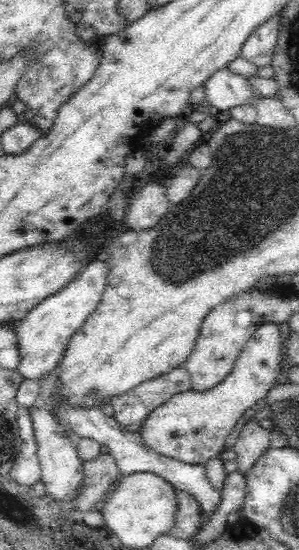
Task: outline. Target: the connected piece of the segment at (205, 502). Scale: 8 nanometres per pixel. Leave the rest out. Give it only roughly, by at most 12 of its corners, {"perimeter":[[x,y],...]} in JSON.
{"perimeter":[[61,408],[76,438],[107,447],[120,476],[151,472],[213,513],[204,465],[152,452],[101,408]]}

